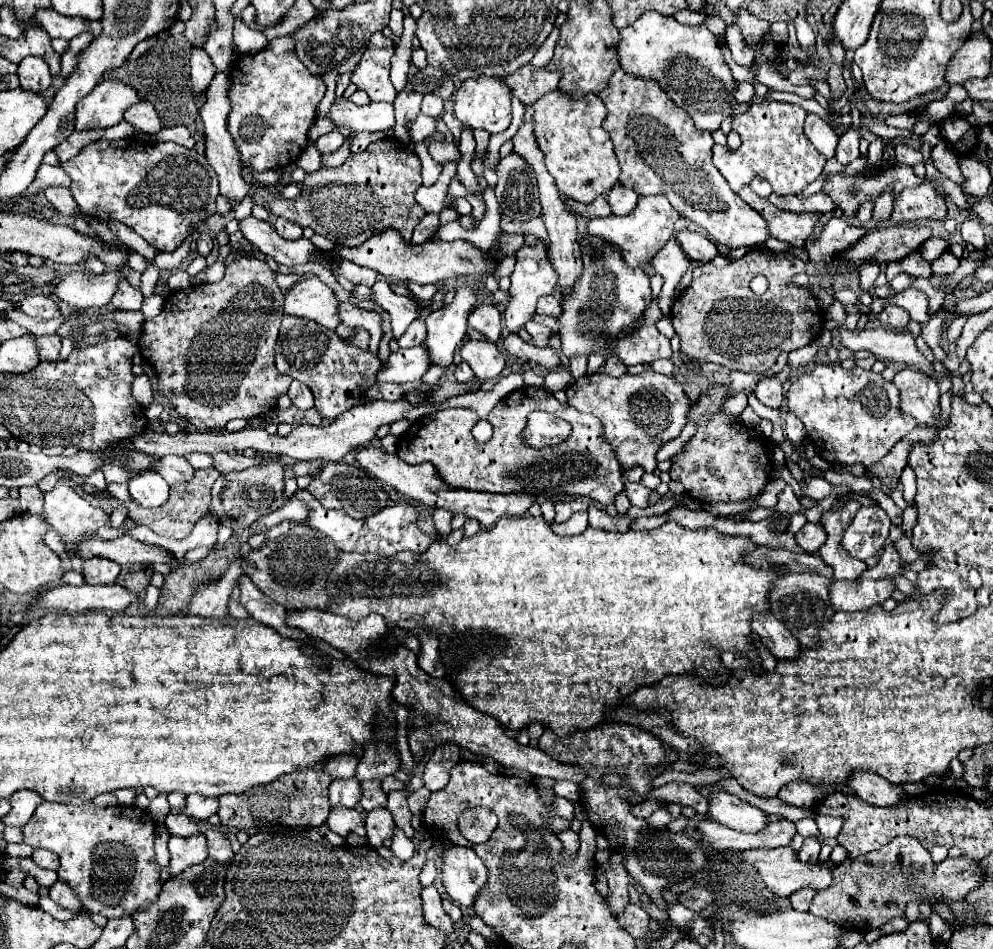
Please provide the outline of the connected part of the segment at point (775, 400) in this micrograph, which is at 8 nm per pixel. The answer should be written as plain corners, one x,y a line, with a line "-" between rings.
773,376
773,378
765,378
763,382
759,382
755,396
759,398
759,402
763,402
765,406
771,408
781,408
781,400
783,400
783,382

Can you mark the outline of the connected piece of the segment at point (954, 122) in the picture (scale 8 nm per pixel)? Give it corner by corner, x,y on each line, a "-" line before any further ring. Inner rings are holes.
951,116
951,118
945,118
945,120
943,120
941,128
943,128
943,134
945,134
945,138
947,138
949,142
957,142
957,140
967,132
969,124
967,124
967,120
961,118
961,116

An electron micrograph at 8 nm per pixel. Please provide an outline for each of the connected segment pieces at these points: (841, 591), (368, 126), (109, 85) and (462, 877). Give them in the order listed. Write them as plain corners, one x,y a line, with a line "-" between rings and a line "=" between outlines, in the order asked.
889,578
883,580
863,580
863,582
847,582
833,580
831,584
831,604
835,610
855,612
865,610
875,604
881,604
897,590
895,582
=
335,98
327,120
331,120
337,128
347,126
351,132
377,132
391,130
395,126
393,104
371,102
367,106
357,106
347,98
=
103,80
93,88
91,94
77,102
75,114
75,130
93,130
93,128
109,128
123,120
123,112
127,106
139,102
137,92
123,84
=
445,844
445,848
447,852
441,866
445,892
455,904
471,908
487,882
487,868
471,848
455,844

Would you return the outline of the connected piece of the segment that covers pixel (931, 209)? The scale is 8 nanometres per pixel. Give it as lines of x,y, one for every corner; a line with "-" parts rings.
929,184
919,188
907,188
907,192
899,194
895,200
891,220
895,224
917,222
917,220
943,220
947,216
945,200
935,196
935,190

